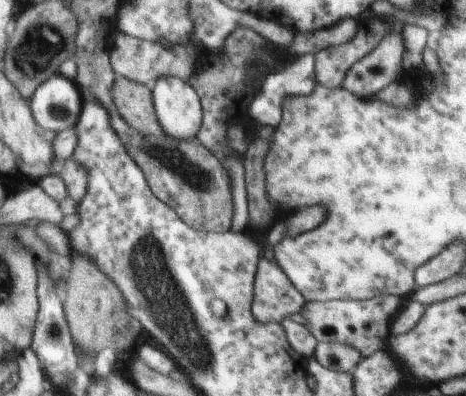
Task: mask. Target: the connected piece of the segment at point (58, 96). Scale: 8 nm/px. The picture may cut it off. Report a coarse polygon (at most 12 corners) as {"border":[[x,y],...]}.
{"border":[[53,75],[29,99],[49,131],[73,128],[81,95]]}

